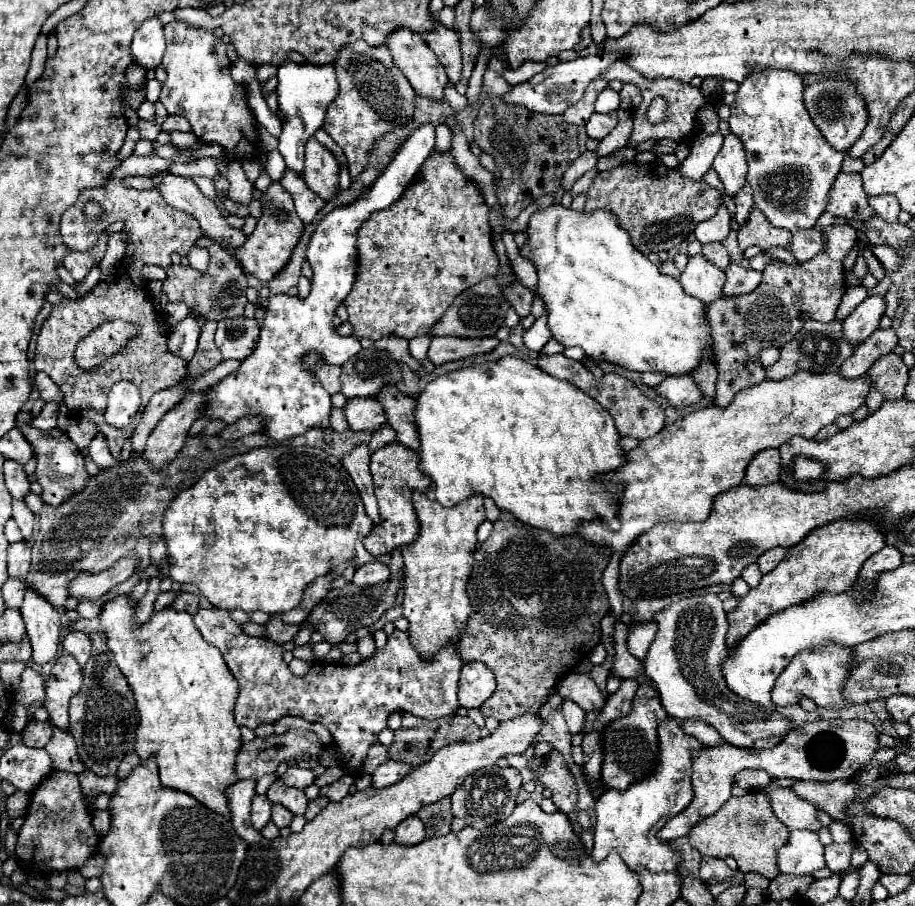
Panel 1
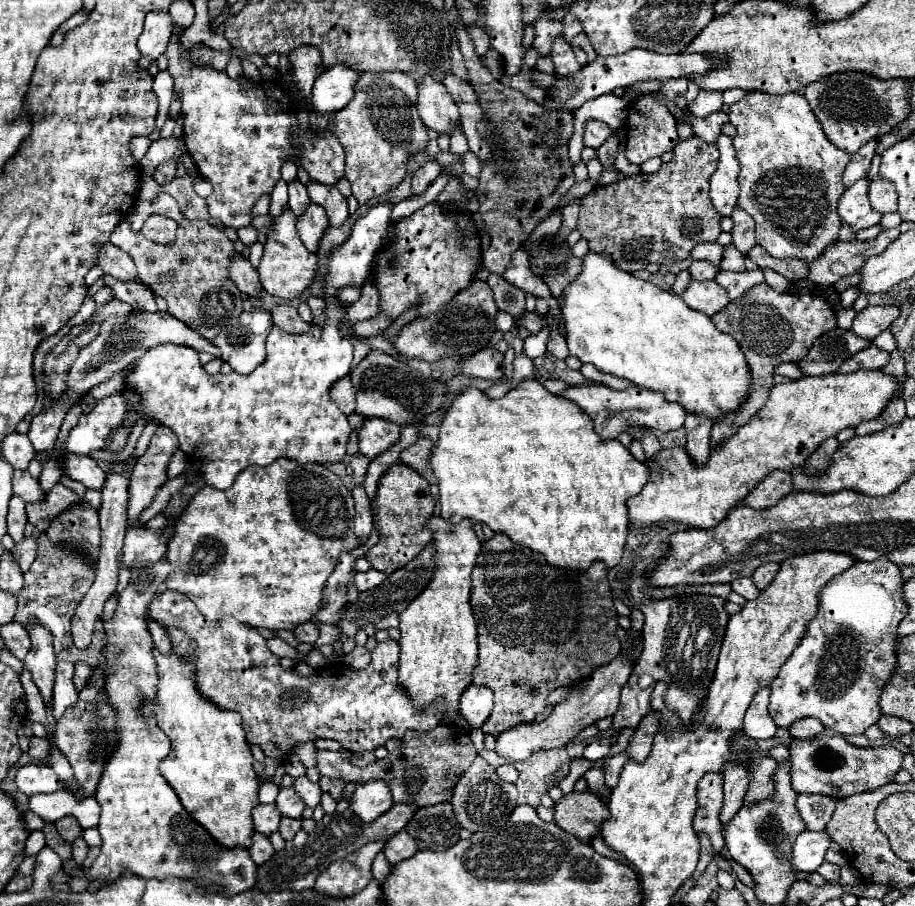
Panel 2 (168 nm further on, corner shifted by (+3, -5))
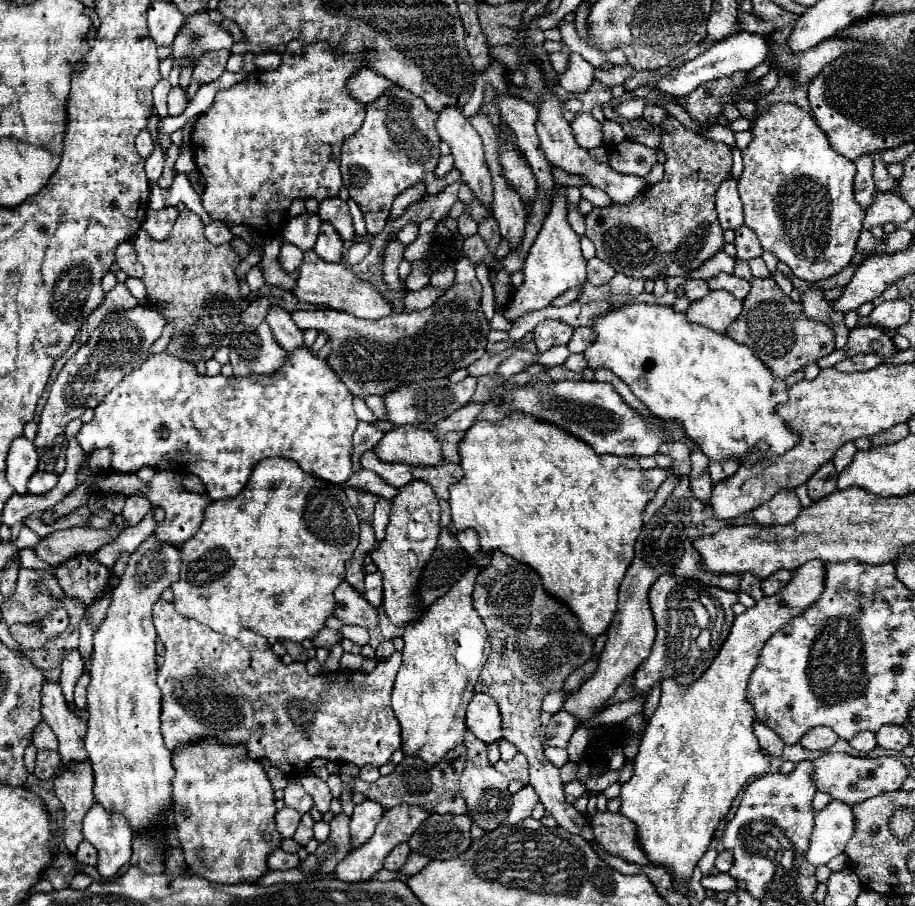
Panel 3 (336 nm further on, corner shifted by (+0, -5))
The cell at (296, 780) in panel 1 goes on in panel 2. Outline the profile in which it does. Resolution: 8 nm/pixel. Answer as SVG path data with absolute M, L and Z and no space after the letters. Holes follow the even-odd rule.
M299 776L293 784L293 788L299 792L299 796L305 800L309 808L315 808L321 800L321 786L317 782L311 782L307 776Z

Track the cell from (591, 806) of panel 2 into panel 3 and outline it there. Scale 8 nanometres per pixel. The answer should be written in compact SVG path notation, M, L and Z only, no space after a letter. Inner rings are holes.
M596 810L594 814L586 814L586 820L594 830L596 844L600 844L600 848L604 848L608 854L642 866L648 864L648 858L636 844L636 826L628 818L620 816L618 812Z

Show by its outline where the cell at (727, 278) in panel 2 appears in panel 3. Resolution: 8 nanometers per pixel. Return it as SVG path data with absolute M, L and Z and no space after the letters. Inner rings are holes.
M718 274L708 280L708 286L710 286L710 290L728 290L738 300L744 300L746 294L750 292L750 282L736 274Z

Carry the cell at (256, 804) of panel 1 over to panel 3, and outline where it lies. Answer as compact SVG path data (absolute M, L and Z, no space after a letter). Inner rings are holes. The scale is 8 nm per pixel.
M282 808L276 812L276 828L282 838L292 838L296 832L296 826L300 822L302 814L292 808Z

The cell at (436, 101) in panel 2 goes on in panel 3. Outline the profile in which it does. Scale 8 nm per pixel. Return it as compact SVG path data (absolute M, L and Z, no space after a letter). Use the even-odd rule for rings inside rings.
M442 108L440 114L438 114L436 132L438 132L440 140L448 142L450 152L454 156L454 166L462 172L462 180L468 182L468 186L472 188L472 192L478 196L478 200L482 204L492 206L492 182L490 182L490 172L488 172L488 166L486 166L486 160L484 160L484 152L482 152L482 138L472 128L472 124L464 118L462 110Z

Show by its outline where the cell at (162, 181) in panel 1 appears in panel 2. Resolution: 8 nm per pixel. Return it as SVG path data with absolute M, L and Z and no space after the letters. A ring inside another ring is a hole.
M235 256L233 258L233 264L231 264L231 278L233 282L237 284L237 288L251 296L251 298L259 298L259 292L261 292L261 284L259 284L259 274L253 270L251 262L243 256Z

